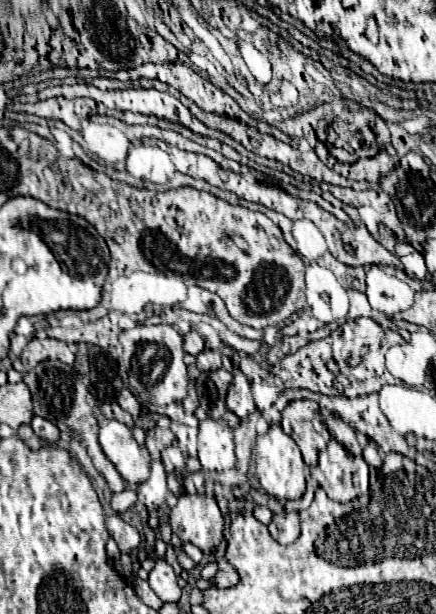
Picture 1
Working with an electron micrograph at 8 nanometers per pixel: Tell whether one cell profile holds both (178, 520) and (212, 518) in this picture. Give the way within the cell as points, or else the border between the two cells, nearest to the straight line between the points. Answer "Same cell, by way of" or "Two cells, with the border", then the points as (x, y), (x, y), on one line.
Same cell, by way of (184, 514)

